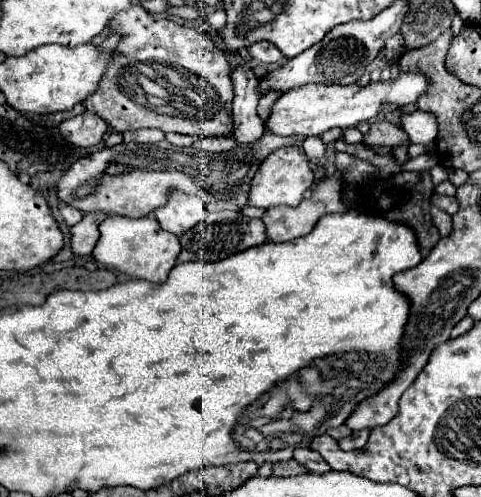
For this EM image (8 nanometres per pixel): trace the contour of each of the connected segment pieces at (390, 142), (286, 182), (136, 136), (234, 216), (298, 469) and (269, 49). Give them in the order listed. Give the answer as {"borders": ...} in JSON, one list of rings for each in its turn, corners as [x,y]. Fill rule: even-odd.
{"borders":[[[[385,120],[373,122],[371,130],[365,134],[363,142],[369,146],[393,146],[393,148],[411,144],[411,142],[407,142],[407,134],[399,126],[393,126]]],[[[281,148],[273,154],[269,154],[263,164],[259,166],[257,174],[253,176],[251,190],[249,190],[249,206],[255,208],[271,208],[271,206],[297,206],[303,200],[303,192],[311,188],[313,184],[313,170],[309,166],[309,160],[299,154],[297,148]]],[[[143,128],[143,130],[135,130],[135,132],[133,130],[131,132],[123,132],[123,138],[125,138],[125,144],[129,144],[129,142],[155,144],[155,142],[165,138],[165,132],[161,132],[157,128]]],[[[211,212],[203,222],[193,226],[181,236],[181,254],[179,262],[217,262],[223,258],[229,258],[229,254],[237,254],[241,250],[247,250],[251,246],[259,246],[267,240],[267,232],[261,218],[247,218],[239,212]],[[231,220],[231,222],[229,222]]],[[[287,460],[287,462],[279,462],[273,468],[273,476],[297,476],[297,474],[307,474],[309,470],[305,466],[301,466],[297,460]]],[[[255,42],[247,50],[249,50],[249,54],[251,54],[253,60],[263,62],[263,64],[279,62],[283,58],[283,54],[279,52],[279,48],[275,48],[275,44],[271,44],[271,42]]]]}

